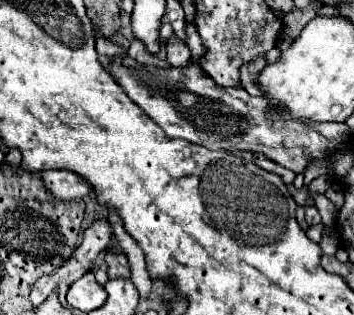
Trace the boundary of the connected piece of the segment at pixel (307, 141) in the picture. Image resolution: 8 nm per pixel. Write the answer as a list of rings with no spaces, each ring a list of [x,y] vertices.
[[[123,56],[109,60],[105,68],[111,76],[115,76],[127,96],[139,104],[141,110],[153,118],[169,138],[181,138],[209,150],[261,152],[295,174],[303,172],[313,158],[321,158],[325,152],[327,138],[311,130],[307,122],[289,122],[279,114],[267,116],[269,106],[263,96],[249,96],[243,88],[235,86],[217,86],[213,78],[209,78],[193,62],[185,70],[177,70],[173,66],[167,70],[157,70],[143,68],[129,56]]]

